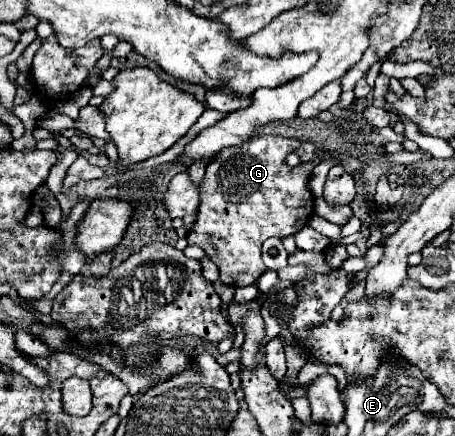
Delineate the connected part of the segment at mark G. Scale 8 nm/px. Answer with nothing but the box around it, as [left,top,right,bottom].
[187,135,315,287]

